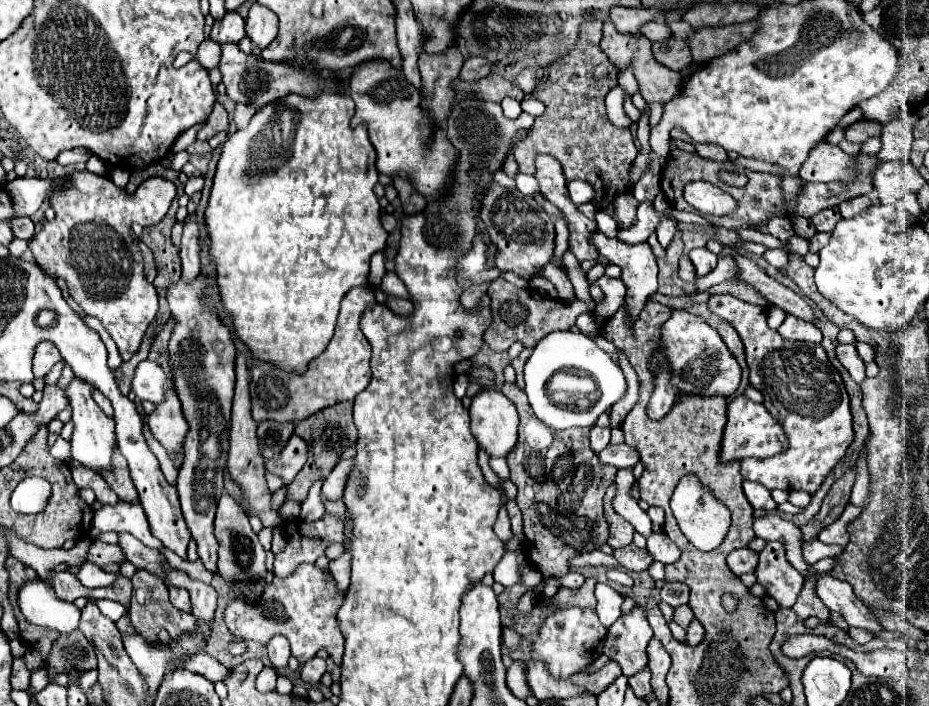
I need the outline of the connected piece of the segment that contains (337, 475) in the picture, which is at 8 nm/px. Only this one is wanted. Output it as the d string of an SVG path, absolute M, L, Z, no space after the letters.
M344 458L340 460L334 470L330 472L330 476L324 480L324 486L322 486L322 498L342 498L342 492L344 492L344 486L346 486L346 478L352 470L352 458Z

